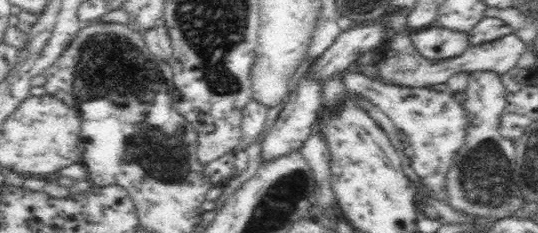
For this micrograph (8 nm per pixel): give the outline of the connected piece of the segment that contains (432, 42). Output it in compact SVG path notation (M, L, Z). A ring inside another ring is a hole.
M429 26L410 35L416 51L427 59L451 59L462 55L467 47L468 32Z

